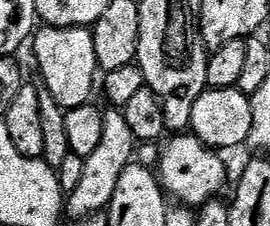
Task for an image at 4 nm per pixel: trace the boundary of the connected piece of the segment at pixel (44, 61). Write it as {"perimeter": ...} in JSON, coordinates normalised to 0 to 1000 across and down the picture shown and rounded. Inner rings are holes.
{"perimeter":[[[152,111],[115,173],[115,204],[148,305],[144,358],[241,496],[344,447],[341,394],[363,381],[363,248],[348,248],[348,159],[330,119]]]}

